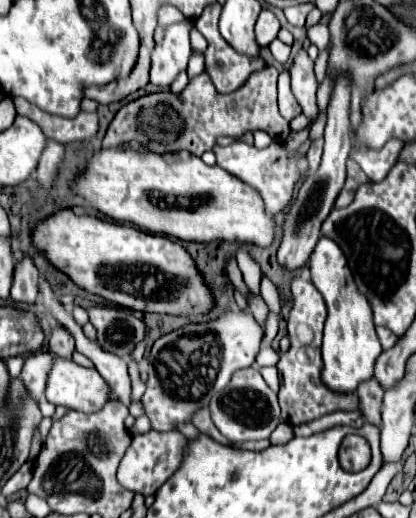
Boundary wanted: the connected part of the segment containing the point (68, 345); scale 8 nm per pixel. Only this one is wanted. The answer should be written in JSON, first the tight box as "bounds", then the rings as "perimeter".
{"bounds":[50,325,74,357],"perimeter":[[[56,325],[56,329],[52,329],[50,351],[58,357],[70,357],[72,355],[74,345],[72,345],[72,335],[68,335],[68,329],[60,329],[60,325]]]}

